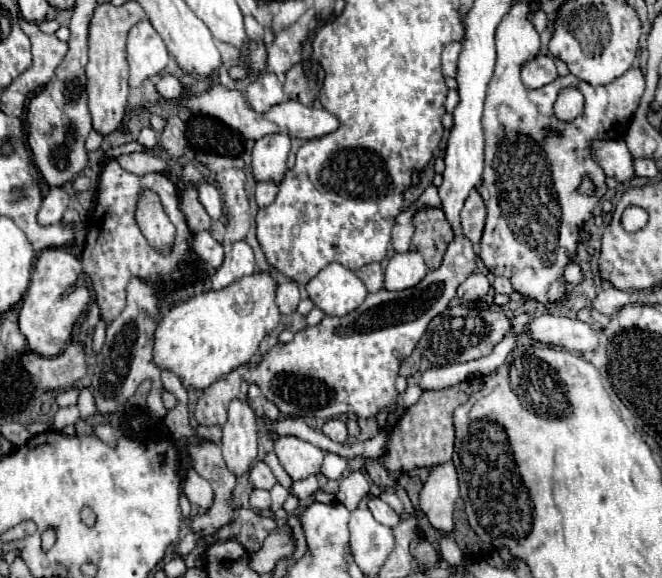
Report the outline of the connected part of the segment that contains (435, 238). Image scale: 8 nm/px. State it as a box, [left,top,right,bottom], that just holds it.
[411,207,453,267]

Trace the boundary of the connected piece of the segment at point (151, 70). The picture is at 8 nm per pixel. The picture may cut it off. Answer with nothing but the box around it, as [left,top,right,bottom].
[127,21,169,87]

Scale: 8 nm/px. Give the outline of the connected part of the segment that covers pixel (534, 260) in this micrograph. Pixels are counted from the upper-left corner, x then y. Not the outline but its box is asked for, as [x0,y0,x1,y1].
[479,1,645,303]

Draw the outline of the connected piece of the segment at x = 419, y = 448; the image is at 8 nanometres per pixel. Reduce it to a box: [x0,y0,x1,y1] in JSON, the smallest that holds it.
[379,377,481,473]

